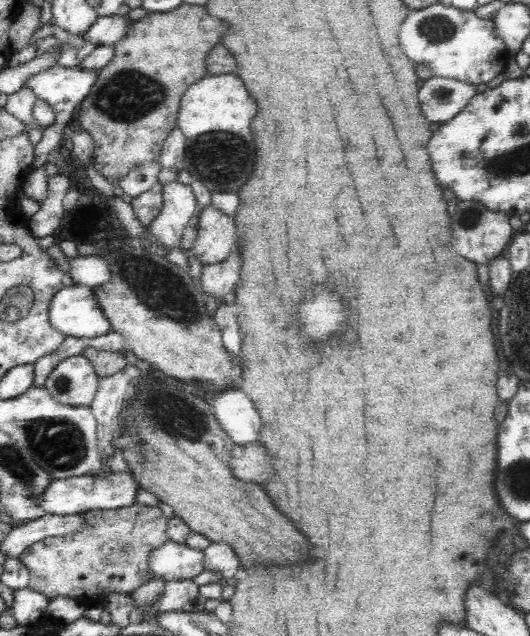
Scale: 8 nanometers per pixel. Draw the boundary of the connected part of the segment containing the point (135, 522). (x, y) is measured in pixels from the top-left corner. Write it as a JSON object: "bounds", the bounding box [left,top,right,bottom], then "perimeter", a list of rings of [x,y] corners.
{"bounds":[18,504,168,606],"perimeter":[[[132,504],[114,510],[94,509],[86,511],[83,518],[88,526],[81,531],[67,535],[46,537],[27,547],[18,557],[30,571],[30,590],[41,592],[52,599],[57,596],[69,596],[82,600],[85,606],[101,605],[104,592],[113,590],[122,594],[131,594],[138,586],[148,582],[148,552],[167,542],[168,518],[162,515],[157,506]]]}

